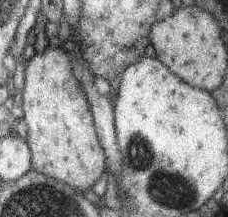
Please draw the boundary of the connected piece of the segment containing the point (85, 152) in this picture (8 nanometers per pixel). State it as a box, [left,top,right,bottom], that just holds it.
[21,46,106,191]

